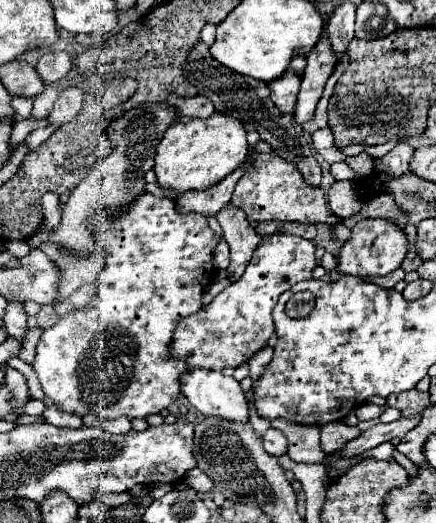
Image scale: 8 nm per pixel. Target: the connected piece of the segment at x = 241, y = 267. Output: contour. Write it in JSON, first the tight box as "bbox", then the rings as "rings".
{"bbox":[202,203,261,306],"rings":[[[227,203],[223,207],[223,211],[219,211],[215,217],[217,217],[221,229],[223,229],[225,241],[229,243],[231,265],[205,290],[202,297],[203,306],[208,305],[216,295],[233,281],[237,281],[239,275],[243,275],[243,271],[245,271],[245,267],[251,259],[251,251],[255,251],[255,247],[261,239],[259,233],[249,225],[245,211],[241,211],[239,207],[235,207],[231,203]]]}

